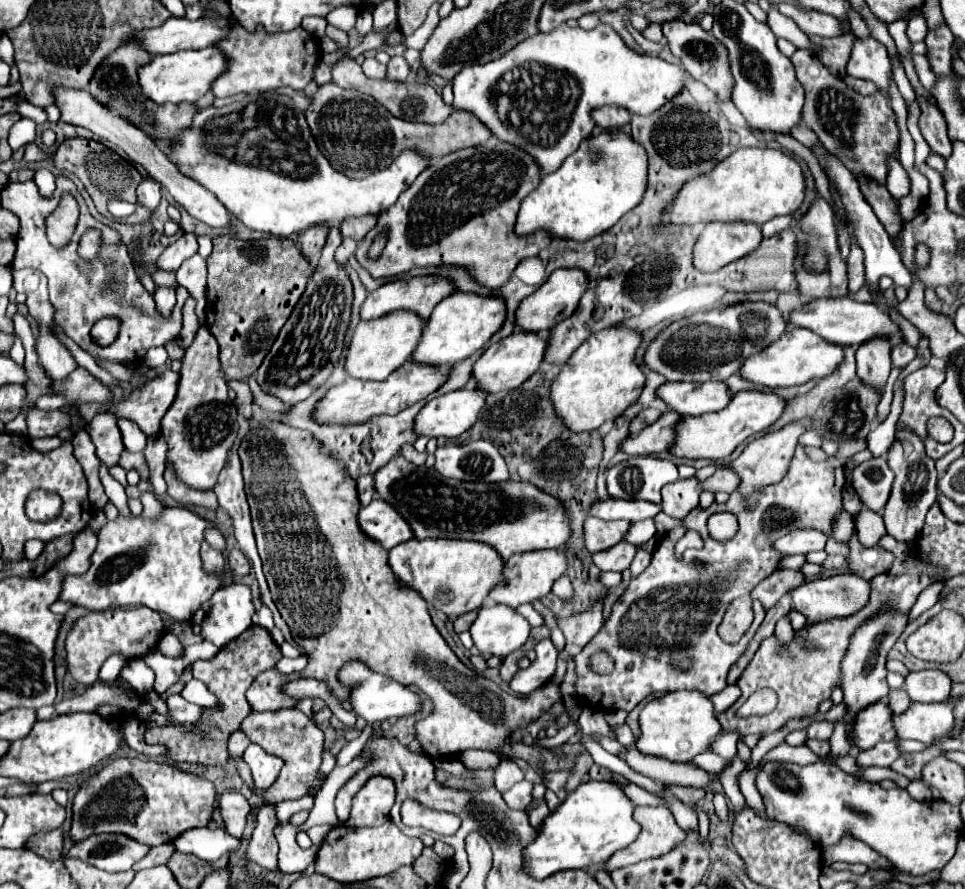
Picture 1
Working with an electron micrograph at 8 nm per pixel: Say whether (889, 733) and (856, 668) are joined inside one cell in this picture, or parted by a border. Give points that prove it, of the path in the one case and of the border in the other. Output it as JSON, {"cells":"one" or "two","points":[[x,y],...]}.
{"cells":"two","points":[[849,733],[851,732],[854,718],[858,715],[859,711],[862,711],[865,707],[871,706],[873,703],[879,702],[880,700],[885,700]]}

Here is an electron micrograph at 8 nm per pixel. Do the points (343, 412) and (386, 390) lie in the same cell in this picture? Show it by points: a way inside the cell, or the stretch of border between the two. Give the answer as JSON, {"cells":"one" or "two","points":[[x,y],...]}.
{"cells":"one","points":[[369,409]]}

